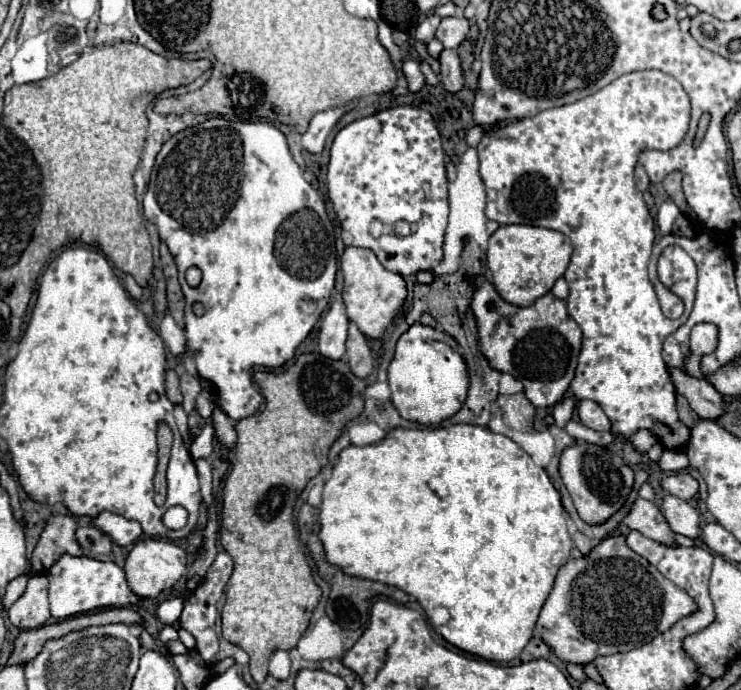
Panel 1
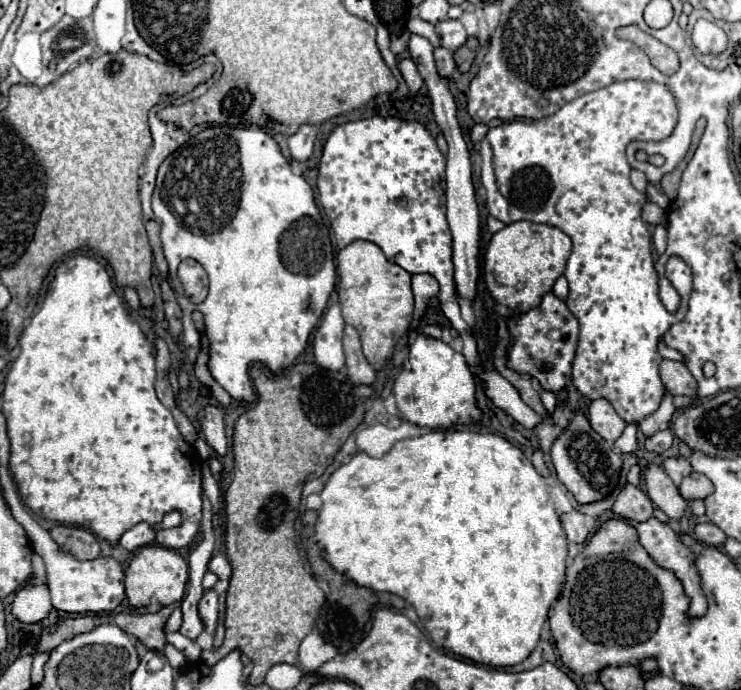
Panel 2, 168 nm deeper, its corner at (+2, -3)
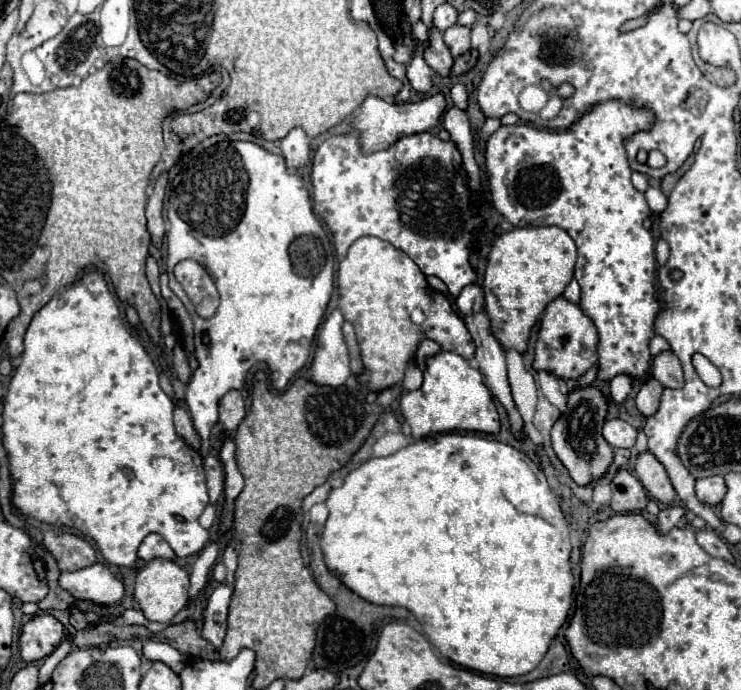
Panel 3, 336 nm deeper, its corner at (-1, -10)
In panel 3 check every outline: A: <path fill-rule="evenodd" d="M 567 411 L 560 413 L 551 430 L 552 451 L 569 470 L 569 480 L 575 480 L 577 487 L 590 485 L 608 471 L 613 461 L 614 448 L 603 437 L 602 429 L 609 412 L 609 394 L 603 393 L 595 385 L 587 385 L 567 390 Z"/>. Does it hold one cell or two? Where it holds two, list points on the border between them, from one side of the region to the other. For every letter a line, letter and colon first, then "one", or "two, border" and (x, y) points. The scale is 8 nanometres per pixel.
A: one

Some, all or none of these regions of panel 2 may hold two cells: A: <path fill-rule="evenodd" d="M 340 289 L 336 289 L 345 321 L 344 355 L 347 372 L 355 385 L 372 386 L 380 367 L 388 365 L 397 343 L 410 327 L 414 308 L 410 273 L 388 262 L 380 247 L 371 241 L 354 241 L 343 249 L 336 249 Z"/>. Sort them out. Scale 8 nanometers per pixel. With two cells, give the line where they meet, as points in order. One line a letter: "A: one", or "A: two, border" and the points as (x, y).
A: two, border (346, 325), (349, 324), (357, 332), (366, 360), (378, 371)

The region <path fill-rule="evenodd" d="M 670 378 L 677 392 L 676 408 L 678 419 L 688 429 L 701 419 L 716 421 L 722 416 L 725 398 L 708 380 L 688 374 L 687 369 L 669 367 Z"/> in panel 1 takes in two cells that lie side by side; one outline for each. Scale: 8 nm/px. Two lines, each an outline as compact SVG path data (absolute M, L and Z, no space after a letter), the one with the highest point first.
M669 367L669 373L677 395L686 398L701 419L716 421L722 416L725 398L706 378L690 376L687 369L678 367Z
M677 395L676 397L676 408L678 411L678 419L680 419L680 422L688 429L696 426L696 424L701 421L700 416L692 410L690 404L688 404L686 398L683 398L682 395Z

